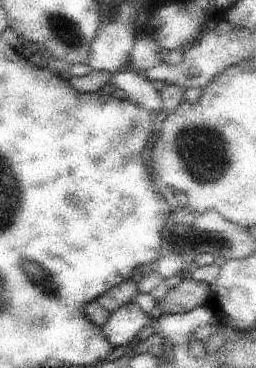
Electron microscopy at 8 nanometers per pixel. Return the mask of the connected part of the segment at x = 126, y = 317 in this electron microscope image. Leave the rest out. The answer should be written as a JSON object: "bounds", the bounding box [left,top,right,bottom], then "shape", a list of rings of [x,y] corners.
{"bounds":[101,300,155,350],"shape":[[[133,300],[110,313],[101,330],[110,345],[117,350],[133,342],[146,326],[153,326],[154,319],[155,315],[145,314]]]}

